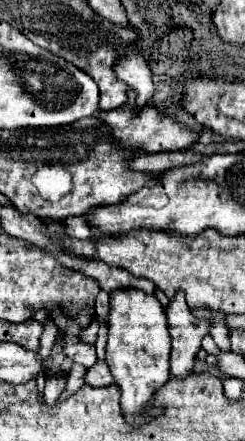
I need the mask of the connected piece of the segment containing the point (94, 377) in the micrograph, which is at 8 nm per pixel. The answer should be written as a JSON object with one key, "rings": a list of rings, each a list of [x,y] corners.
{"rings":[[[97,360],[97,364],[87,370],[87,384],[89,386],[109,386],[109,384],[113,384],[111,370],[103,360]]]}

